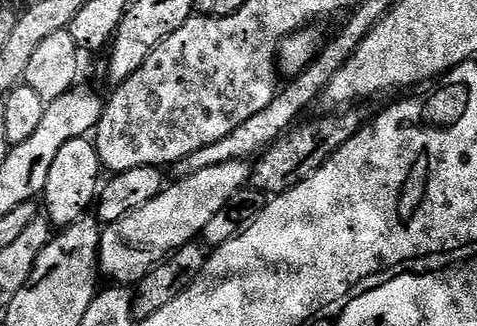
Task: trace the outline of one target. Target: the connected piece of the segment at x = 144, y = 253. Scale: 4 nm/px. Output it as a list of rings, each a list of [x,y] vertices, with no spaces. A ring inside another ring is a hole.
[[[242,160],[201,168],[201,172],[164,185],[163,191],[153,200],[149,200],[149,204],[141,204],[141,208],[125,215],[121,220],[106,223],[99,236],[99,269],[102,277],[111,278],[107,280],[115,284],[138,284],[151,269],[159,265],[164,258],[168,258],[173,251],[187,242],[196,241],[202,235],[205,224],[209,224],[209,220],[213,220],[213,216],[217,216],[217,212],[221,212],[221,208],[225,208],[229,200],[233,200],[238,190],[244,189],[250,183],[251,167],[250,161]]]

